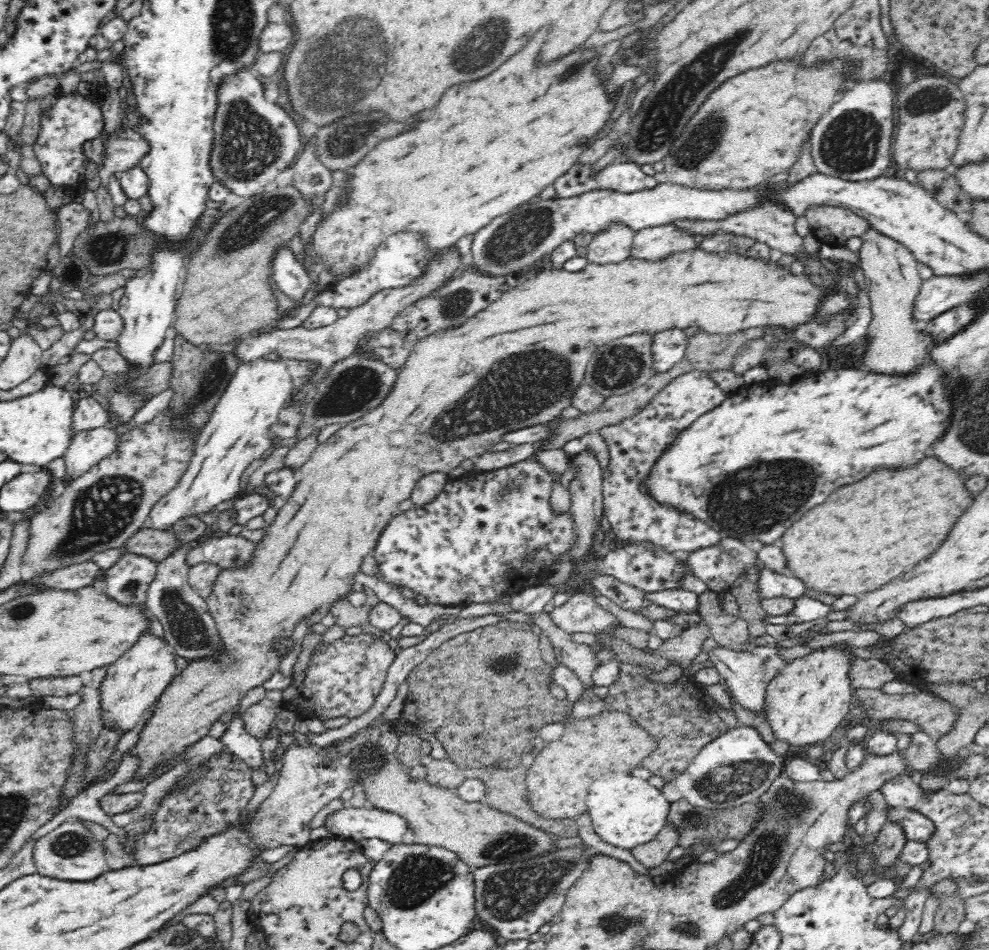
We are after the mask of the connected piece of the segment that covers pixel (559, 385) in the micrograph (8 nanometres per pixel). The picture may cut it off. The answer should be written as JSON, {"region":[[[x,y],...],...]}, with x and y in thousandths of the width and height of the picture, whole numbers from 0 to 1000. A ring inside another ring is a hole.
{"region":[[[697,263],[694,265],[684,265],[679,267],[679,272],[675,269],[669,276],[659,276],[658,274],[647,274],[639,269],[635,269],[633,274],[623,278],[601,278],[595,277],[588,284],[584,286],[574,286],[569,282],[560,282],[557,284],[551,283],[546,285],[540,295],[533,294],[528,299],[523,299],[520,303],[513,305],[506,316],[497,318],[491,326],[483,328],[479,335],[473,335],[469,339],[469,343],[465,342],[457,347],[449,347],[445,352],[436,352],[423,359],[416,372],[413,374],[408,385],[401,391],[401,397],[392,414],[392,417],[380,428],[370,434],[364,442],[348,446],[341,455],[336,457],[329,465],[324,466],[324,469],[317,474],[316,478],[311,482],[305,492],[301,493],[302,507],[299,509],[295,522],[290,524],[287,533],[283,535],[279,546],[273,554],[267,556],[267,565],[258,573],[258,578],[255,580],[254,588],[250,595],[240,599],[224,599],[215,618],[215,623],[208,629],[207,634],[211,640],[211,645],[214,647],[218,661],[220,662],[223,672],[223,687],[215,692],[206,692],[198,695],[198,697],[190,697],[190,701],[174,715],[170,726],[167,726],[157,739],[154,752],[146,761],[146,766],[142,771],[142,779],[135,784],[135,787],[130,789],[130,794],[137,796],[141,800],[139,814],[134,815],[132,821],[146,821],[152,819],[154,813],[158,815],[166,804],[178,800],[182,794],[188,792],[190,787],[196,785],[198,781],[210,775],[214,762],[218,760],[229,749],[237,751],[239,743],[242,743],[243,738],[249,729],[253,728],[259,722],[265,722],[279,705],[285,697],[289,685],[279,685],[277,678],[279,674],[287,674],[287,672],[295,672],[297,661],[301,655],[305,655],[307,651],[311,651],[315,644],[320,642],[332,643],[333,639],[345,628],[350,628],[354,625],[356,617],[360,615],[358,604],[364,602],[366,589],[372,583],[376,583],[380,577],[382,566],[388,556],[393,552],[393,548],[402,540],[402,532],[407,526],[413,526],[417,518],[420,516],[421,509],[433,499],[439,497],[449,497],[451,500],[462,492],[466,491],[466,486],[471,483],[479,483],[490,476],[495,475],[499,468],[504,467],[508,459],[513,455],[520,455],[527,451],[561,444],[566,441],[566,436],[570,429],[578,427],[576,419],[580,417],[583,408],[589,403],[590,394],[595,381],[604,369],[607,363],[611,363],[621,356],[629,356],[635,352],[645,352],[645,349],[655,349],[655,352],[663,352],[669,349],[673,345],[694,345],[694,343],[708,343],[710,347],[722,352],[736,352],[744,348],[751,348],[760,343],[793,343],[793,345],[805,345],[807,341],[813,341],[815,337],[821,335],[831,307],[827,305],[827,301],[823,301],[815,288],[809,291],[801,291],[797,286],[799,280],[795,282],[789,279],[775,278],[774,274],[767,272],[754,272],[749,267],[742,265],[726,265],[716,267],[712,263]],[[566,379],[574,381],[574,394],[566,396]]]}

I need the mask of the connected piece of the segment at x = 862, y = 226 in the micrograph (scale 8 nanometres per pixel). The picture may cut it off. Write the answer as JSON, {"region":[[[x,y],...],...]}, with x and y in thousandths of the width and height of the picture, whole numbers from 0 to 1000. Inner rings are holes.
{"region":[[[824,217],[814,223],[820,244],[831,258],[854,258],[858,251],[872,248],[882,238],[859,220]]]}

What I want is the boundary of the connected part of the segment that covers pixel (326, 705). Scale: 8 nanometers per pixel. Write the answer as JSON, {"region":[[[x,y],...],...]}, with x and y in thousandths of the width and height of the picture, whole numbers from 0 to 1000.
{"region":[[[365,666],[361,669],[350,667],[334,677],[325,676],[314,688],[308,714],[305,716],[304,722],[301,722],[299,736],[294,739],[294,743],[297,743],[302,754],[321,755],[326,759],[332,755],[351,754],[354,757],[363,755],[376,745],[380,733],[386,728],[391,707],[399,693],[398,683],[392,677],[388,676],[385,671],[378,671],[378,668],[371,666]]]}

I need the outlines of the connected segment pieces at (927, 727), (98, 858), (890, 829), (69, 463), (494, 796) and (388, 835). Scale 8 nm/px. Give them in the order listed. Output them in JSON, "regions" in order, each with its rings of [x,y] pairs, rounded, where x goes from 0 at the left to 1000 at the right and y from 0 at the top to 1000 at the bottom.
{"regions":[[[[869,725],[865,729],[869,732],[869,737],[872,739],[877,754],[886,761],[892,760],[892,758],[920,758],[925,763],[932,765],[932,772],[946,777],[965,768],[968,745],[947,732],[940,732],[936,727],[898,732],[890,725]]],[[[83,862],[66,864],[34,888],[33,904],[37,918],[46,923],[66,927],[85,928],[99,924],[101,920],[111,917],[107,907],[107,898],[103,885],[92,880],[91,874]]],[[[896,864],[888,877],[887,883],[884,886],[884,893],[882,893],[884,906],[888,911],[892,911],[892,913],[904,911],[916,885],[912,868]]],[[[99,449],[93,451],[91,453],[85,453],[74,456],[74,462],[71,466],[69,475],[66,476],[65,485],[67,486],[67,498],[68,501],[77,505],[81,501],[85,501],[91,493],[95,492],[96,488],[99,488],[101,484],[109,482],[113,475],[119,472],[120,458],[113,451]]],[[[522,806],[517,809],[506,809],[501,807],[485,807],[479,811],[481,819],[488,822],[491,826],[490,839],[502,852],[517,857],[518,859],[532,864],[534,868],[548,873],[550,876],[557,876],[568,882],[578,882],[584,879],[584,868],[579,861],[570,861],[568,863],[557,863],[546,859],[539,854],[534,840],[534,831],[531,817],[532,809]]],[[[351,847],[342,852],[331,859],[328,868],[333,880],[358,885],[383,882],[400,888],[411,886],[416,876],[405,859],[371,847],[365,851]]]]}

